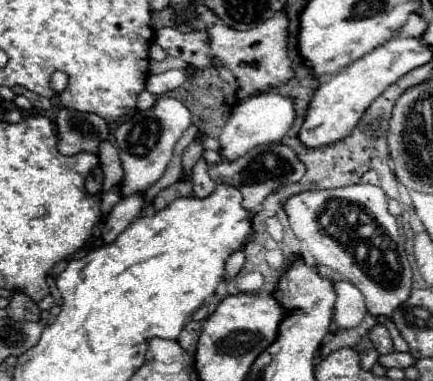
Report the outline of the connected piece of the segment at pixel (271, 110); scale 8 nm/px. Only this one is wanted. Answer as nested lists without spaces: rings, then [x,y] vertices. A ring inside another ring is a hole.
[[[262,92],[258,96],[252,96],[250,100],[242,102],[240,106],[236,106],[232,110],[232,114],[230,114],[220,138],[218,138],[222,144],[220,154],[226,160],[236,160],[238,156],[244,156],[250,148],[254,148],[258,144],[278,142],[294,126],[294,120],[296,120],[294,98],[282,96],[278,92]]]

